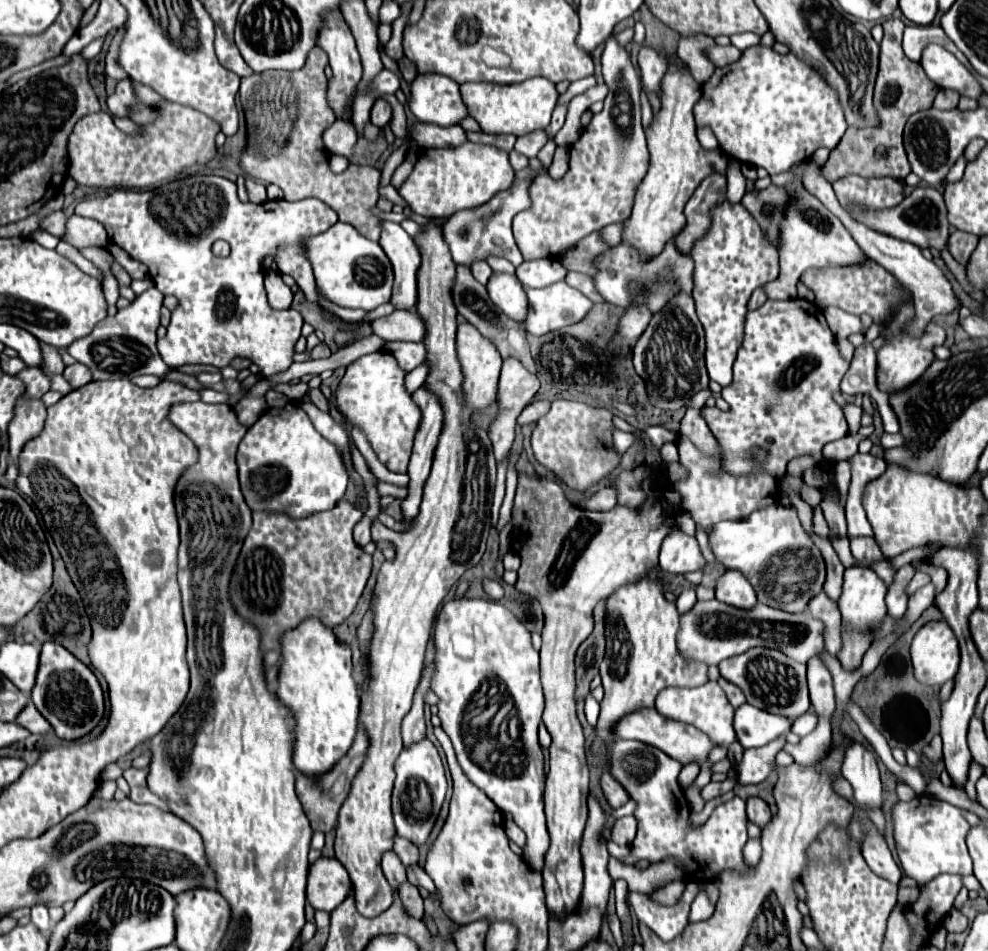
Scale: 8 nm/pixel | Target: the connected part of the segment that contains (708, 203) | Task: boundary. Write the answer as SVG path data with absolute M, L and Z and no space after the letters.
M713 173L703 183L699 183L699 187L685 205L687 225L675 237L679 253L691 255L695 241L699 241L711 227L711 209L721 205L721 201L725 199L725 191L727 191L727 179L719 173Z

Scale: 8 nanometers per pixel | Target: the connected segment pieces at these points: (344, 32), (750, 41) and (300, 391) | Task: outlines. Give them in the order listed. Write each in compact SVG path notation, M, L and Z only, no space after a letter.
M333 11L327 15L325 19L325 25L319 33L319 47L325 49L325 53L329 55L329 65L333 69L333 77L327 81L327 103L329 107L333 109L335 117L341 119L341 121L347 121L347 103L353 99L355 91L357 91L357 85L361 81L361 75L363 75L363 67L361 67L361 59L359 59L359 53L357 53L357 47L355 47L355 39L347 27L347 23L343 21L341 13L339 11Z
M739 33L739 35L733 35L731 37L731 43L737 47L737 49L749 49L753 45L759 45L761 37L755 35L755 33Z
M299 382L293 383L281 383L272 387L273 390L287 395L291 400L302 399L308 392L308 384Z

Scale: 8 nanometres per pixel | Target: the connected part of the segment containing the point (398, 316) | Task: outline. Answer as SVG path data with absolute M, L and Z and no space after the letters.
M393 311L387 317L371 321L371 331L383 341L423 341L425 325L415 311Z

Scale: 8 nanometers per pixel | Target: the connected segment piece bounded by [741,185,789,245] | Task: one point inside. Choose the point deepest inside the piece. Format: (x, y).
(766, 206)

